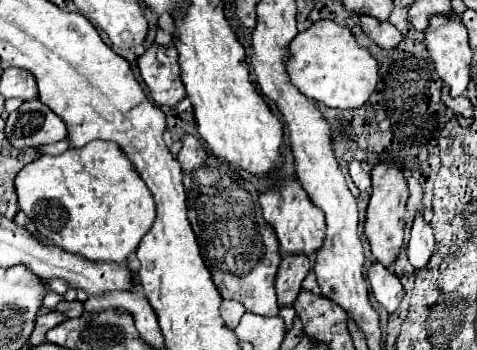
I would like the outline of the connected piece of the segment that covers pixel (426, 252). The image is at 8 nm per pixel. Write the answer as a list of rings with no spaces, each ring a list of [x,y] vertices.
[[[421,215],[415,217],[411,239],[407,245],[407,259],[413,265],[413,269],[425,269],[429,265],[429,259],[435,249],[435,239],[431,227],[423,221]]]

